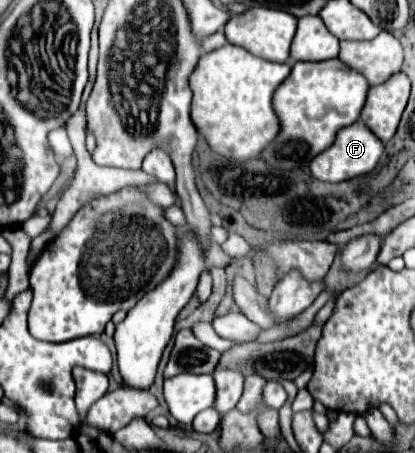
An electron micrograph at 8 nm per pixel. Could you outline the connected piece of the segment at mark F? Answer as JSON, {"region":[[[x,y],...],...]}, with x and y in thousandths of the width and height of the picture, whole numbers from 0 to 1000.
{"region":[[[855,267],[851,276],[812,289],[807,316],[793,329],[783,329],[778,338],[769,338],[749,355],[745,369],[749,369],[749,382],[759,395],[793,400],[793,404],[822,404],[822,400],[836,400],[836,395],[851,395],[851,391],[899,377],[918,338],[923,338],[923,316],[894,294],[894,285],[884,276],[875,276],[870,267]]]}

